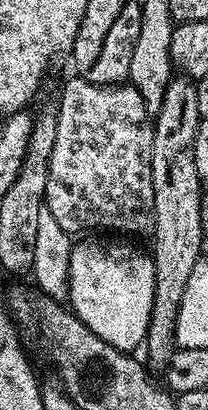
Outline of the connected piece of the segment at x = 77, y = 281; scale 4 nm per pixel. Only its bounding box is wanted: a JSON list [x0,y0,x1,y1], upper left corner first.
[68,239,154,354]

